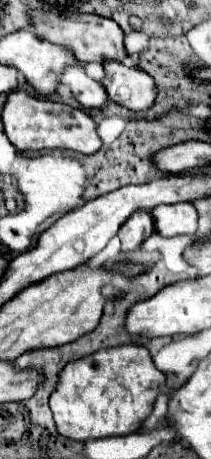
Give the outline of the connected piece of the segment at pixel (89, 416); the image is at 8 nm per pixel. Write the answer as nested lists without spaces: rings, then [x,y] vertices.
[[[143,345],[107,347],[73,361],[61,371],[59,385],[49,399],[57,433],[75,441],[135,433],[151,415],[163,383],[165,375],[153,365]]]

